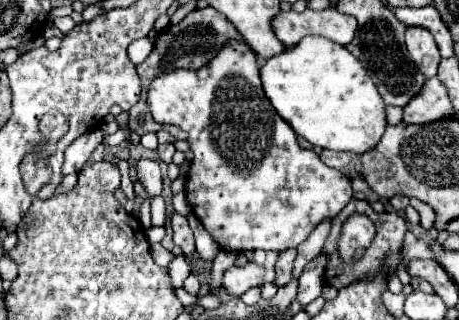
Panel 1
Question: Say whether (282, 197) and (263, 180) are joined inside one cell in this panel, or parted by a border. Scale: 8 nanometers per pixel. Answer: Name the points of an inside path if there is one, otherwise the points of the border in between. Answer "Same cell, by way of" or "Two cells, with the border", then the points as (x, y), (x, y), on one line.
Same cell, by way of (271, 193)

